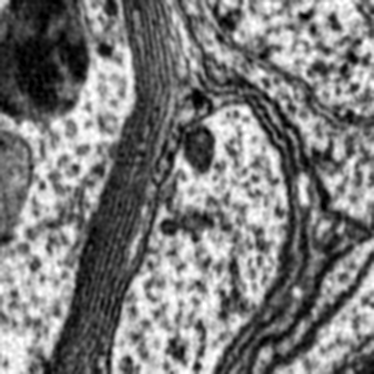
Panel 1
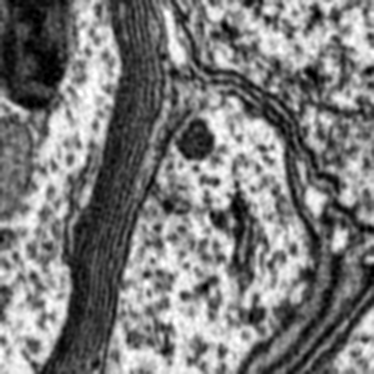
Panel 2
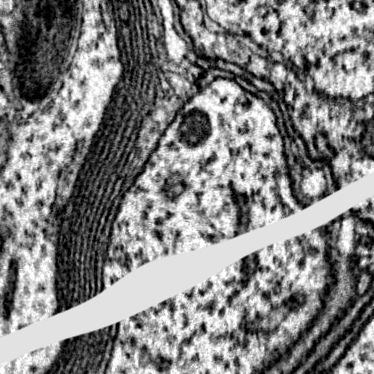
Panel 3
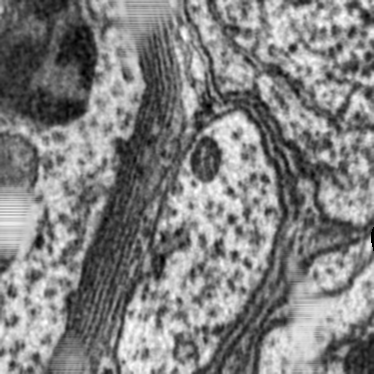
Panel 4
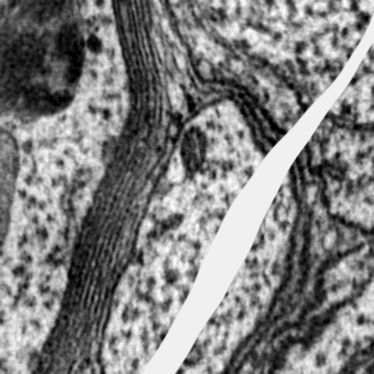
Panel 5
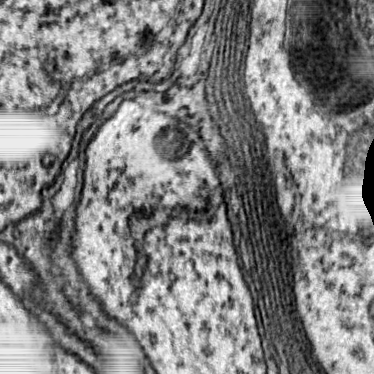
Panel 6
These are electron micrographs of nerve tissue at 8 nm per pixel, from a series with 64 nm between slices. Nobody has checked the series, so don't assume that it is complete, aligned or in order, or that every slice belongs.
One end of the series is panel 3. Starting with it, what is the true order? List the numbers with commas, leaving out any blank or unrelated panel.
3, 2, 6, 1, 5, 4

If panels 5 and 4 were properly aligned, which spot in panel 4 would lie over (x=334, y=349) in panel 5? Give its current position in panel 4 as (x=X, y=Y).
(x=319, y=342)

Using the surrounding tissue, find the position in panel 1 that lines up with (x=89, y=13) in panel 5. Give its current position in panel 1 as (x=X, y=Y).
(x=98, y=17)

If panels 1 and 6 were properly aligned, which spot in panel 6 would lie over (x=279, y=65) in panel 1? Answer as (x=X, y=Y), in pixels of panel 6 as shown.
(x=94, y=66)

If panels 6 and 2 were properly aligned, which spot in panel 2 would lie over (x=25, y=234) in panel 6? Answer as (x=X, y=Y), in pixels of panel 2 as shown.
(x=348, y=239)

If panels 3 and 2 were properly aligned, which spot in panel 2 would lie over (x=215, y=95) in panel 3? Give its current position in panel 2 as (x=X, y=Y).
(x=214, y=104)

